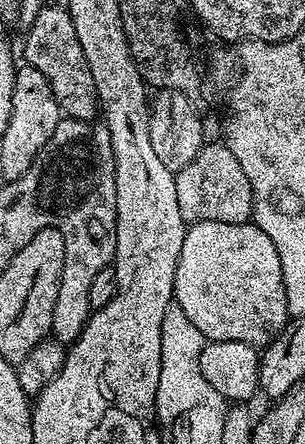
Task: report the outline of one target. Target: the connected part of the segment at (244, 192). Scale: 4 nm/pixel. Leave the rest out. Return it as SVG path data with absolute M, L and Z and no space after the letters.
M208 141L185 164L185 168L174 171L177 184L177 208L181 208L183 221L220 222L221 224L241 224L252 221L253 192L251 181L245 172L241 172L241 164L237 164L237 156L222 141Z

